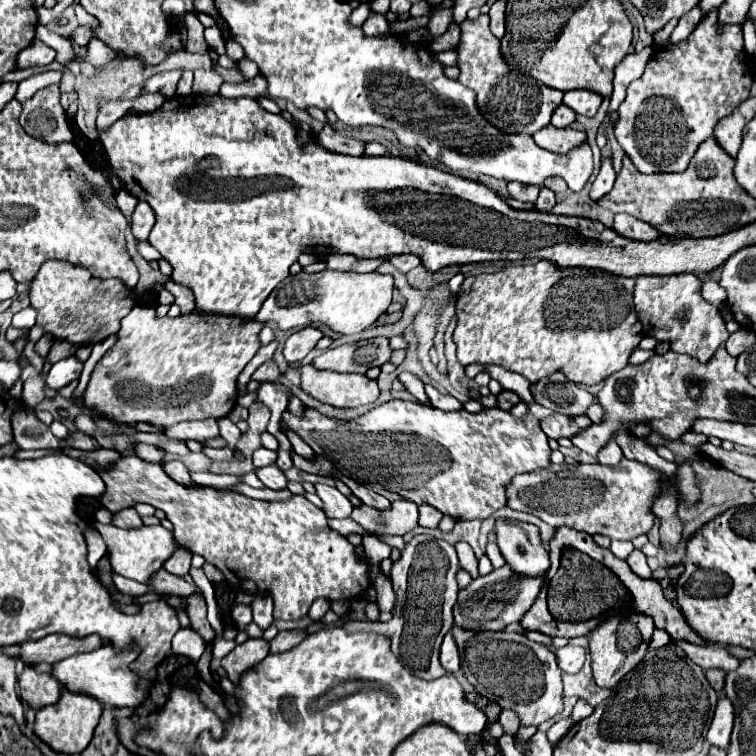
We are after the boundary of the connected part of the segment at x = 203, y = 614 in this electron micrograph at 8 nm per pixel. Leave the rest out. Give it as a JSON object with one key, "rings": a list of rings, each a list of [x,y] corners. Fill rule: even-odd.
{"rings":[[[189,596],[185,598],[187,600],[187,616],[191,618],[191,626],[197,634],[201,634],[201,638],[211,644],[213,642],[213,628],[211,624],[207,622],[207,606],[205,606],[205,598],[201,596]]]}

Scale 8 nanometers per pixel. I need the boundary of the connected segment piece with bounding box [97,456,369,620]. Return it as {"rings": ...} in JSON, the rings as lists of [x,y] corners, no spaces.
{"rings":[[[137,456],[119,458],[109,468],[97,470],[97,474],[105,482],[105,492],[97,498],[103,508],[109,512],[119,512],[123,508],[131,508],[137,502],[145,502],[163,510],[167,520],[173,524],[173,536],[179,546],[191,550],[193,554],[201,554],[209,564],[217,566],[229,584],[239,586],[241,582],[243,590],[257,590],[261,594],[267,592],[275,602],[275,618],[299,620],[307,616],[311,604],[317,598],[351,600],[369,588],[369,576],[365,576],[367,562],[355,554],[355,546],[345,536],[333,532],[327,526],[325,512],[313,506],[305,496],[293,496],[287,502],[261,502],[237,492],[221,492],[203,486],[185,488],[171,480],[159,464],[145,462]]]}

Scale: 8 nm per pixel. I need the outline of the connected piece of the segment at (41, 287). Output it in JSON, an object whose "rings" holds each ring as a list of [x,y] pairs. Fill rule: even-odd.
{"rings":[[[49,260],[41,266],[31,282],[31,306],[37,310],[37,326],[57,340],[67,340],[75,346],[97,344],[107,336],[117,334],[121,320],[135,306],[133,292],[119,280],[93,280],[85,268],[65,260]]]}

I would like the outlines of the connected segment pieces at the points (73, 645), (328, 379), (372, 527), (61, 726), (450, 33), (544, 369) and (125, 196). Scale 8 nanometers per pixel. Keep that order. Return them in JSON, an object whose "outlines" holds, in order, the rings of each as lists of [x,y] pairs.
{"outlines":[[[[49,634],[37,642],[25,642],[17,644],[19,646],[19,658],[27,666],[37,666],[37,664],[55,664],[67,656],[81,654],[81,652],[91,652],[101,648],[99,636],[87,636],[87,638],[71,638],[63,634]]],[[[315,366],[301,368],[301,390],[315,400],[335,408],[357,408],[379,398],[375,380],[369,380],[363,374],[317,370]]],[[[397,500],[397,502],[391,502],[391,508],[381,512],[381,514],[375,514],[375,510],[353,510],[351,518],[359,526],[363,526],[367,534],[373,534],[377,538],[383,538],[383,536],[405,536],[407,532],[411,532],[417,526],[417,504],[409,504],[409,500]]],[[[67,690],[61,692],[61,700],[55,706],[41,708],[37,712],[37,720],[33,726],[33,732],[39,740],[51,746],[51,750],[59,754],[79,754],[83,748],[87,748],[89,740],[93,738],[93,730],[101,716],[101,704],[95,698],[89,698],[85,694],[71,694]]],[[[451,24],[445,34],[437,38],[431,38],[426,43],[432,43],[433,53],[454,49],[459,44],[461,30],[458,24]]],[[[539,260],[537,264],[531,264],[531,266],[509,266],[497,274],[479,274],[479,276],[465,278],[465,284],[457,296],[457,320],[459,320],[459,324],[457,324],[453,340],[457,344],[457,358],[463,366],[473,364],[473,362],[497,364],[497,366],[503,366],[511,372],[525,376],[529,382],[537,382],[539,378],[545,378],[545,376],[553,374],[555,370],[561,370],[575,384],[599,384],[613,372],[627,366],[631,352],[637,348],[637,344],[641,340],[641,324],[639,324],[637,312],[633,308],[633,296],[625,290],[625,286],[621,284],[621,280],[615,274],[609,274],[603,270],[591,270],[591,268],[559,268],[549,260]]],[[[120,189],[117,192],[118,193],[115,193],[116,206],[121,210],[128,221],[130,221],[139,200],[131,196],[125,189]]]]}

